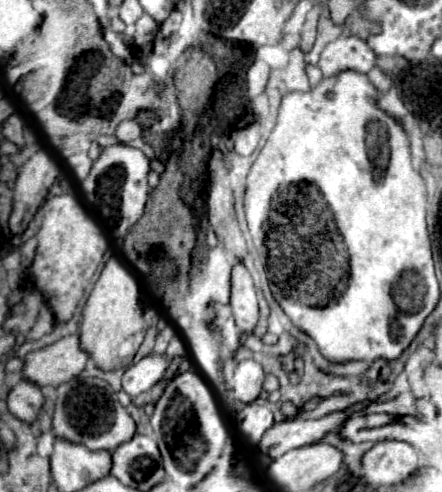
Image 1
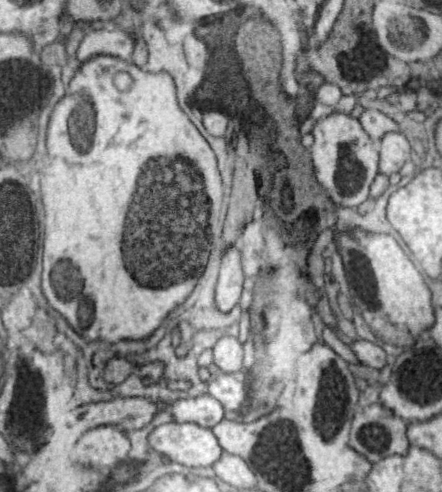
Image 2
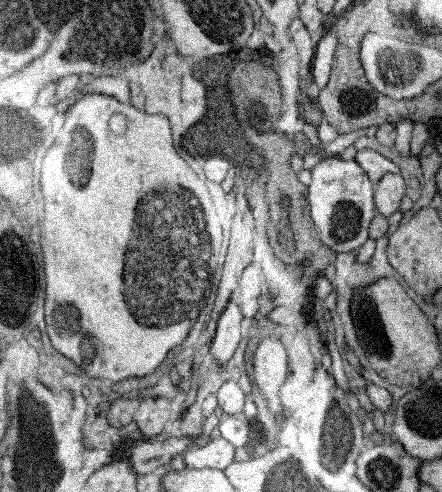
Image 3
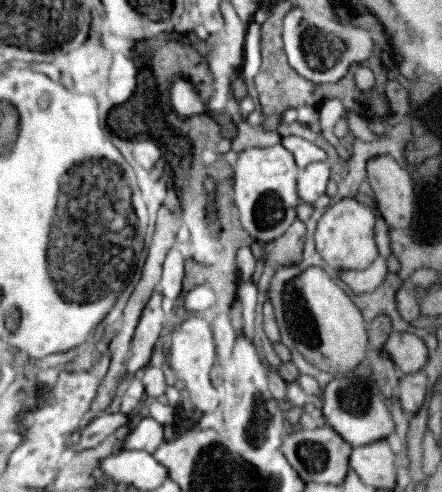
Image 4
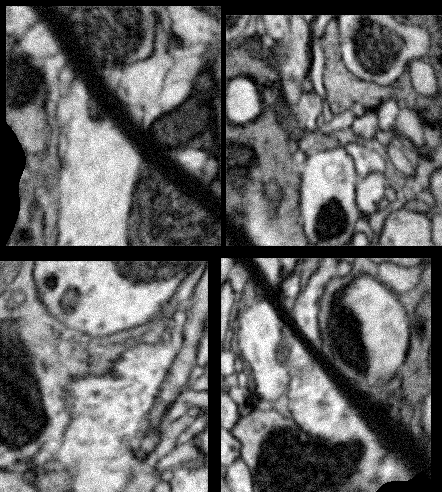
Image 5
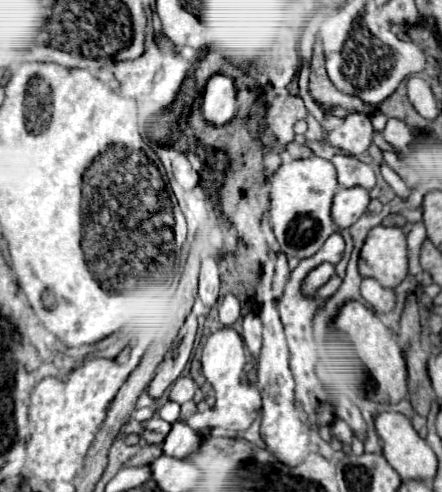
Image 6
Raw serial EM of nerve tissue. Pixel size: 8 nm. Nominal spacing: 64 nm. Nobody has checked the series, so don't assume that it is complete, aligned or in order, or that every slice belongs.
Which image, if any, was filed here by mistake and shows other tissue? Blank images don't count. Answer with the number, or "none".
none

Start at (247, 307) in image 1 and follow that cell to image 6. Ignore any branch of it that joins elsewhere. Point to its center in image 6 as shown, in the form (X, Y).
(174, 364)

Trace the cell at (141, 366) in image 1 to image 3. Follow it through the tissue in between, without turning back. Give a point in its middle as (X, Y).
(382, 399)

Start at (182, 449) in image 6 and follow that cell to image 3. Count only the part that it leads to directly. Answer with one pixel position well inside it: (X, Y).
(219, 454)

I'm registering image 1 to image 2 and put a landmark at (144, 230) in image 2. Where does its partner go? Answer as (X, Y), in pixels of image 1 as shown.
(328, 245)

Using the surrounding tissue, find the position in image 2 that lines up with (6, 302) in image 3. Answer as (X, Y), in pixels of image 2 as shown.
(4, 254)

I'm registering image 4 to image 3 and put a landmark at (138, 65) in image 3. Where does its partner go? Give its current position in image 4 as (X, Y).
(66, 45)

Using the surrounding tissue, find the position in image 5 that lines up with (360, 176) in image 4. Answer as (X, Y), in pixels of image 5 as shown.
(420, 181)

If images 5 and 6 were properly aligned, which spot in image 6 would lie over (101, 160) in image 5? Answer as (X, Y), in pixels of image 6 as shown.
(42, 178)

